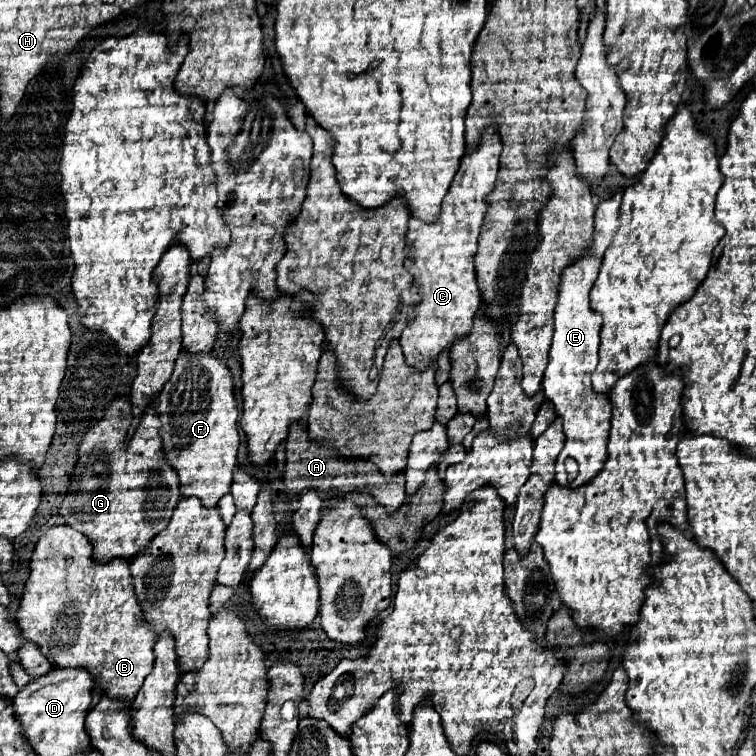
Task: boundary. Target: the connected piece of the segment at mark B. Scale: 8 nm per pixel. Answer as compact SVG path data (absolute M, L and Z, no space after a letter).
M55 525L37 541L29 567L31 575L17 611L17 621L25 639L37 643L53 667L85 667L95 681L101 683L105 695L133 699L153 667L153 645L157 635L143 619L143 609L135 597L133 577L129 573L129 561L117 557L99 563L93 559L93 543L83 533L69 525Z

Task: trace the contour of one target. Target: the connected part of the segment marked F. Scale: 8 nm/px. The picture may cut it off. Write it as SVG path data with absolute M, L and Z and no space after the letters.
M181 351L171 379L163 385L163 393L159 393L157 411L163 423L163 449L169 465L177 469L181 495L195 495L205 507L217 505L217 501L231 489L239 449L239 411L233 391L233 375L227 363L213 353L191 357L191 353Z

